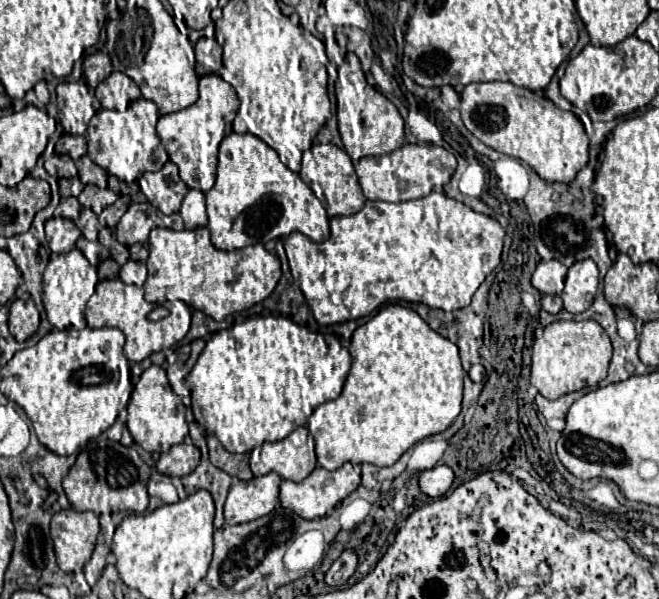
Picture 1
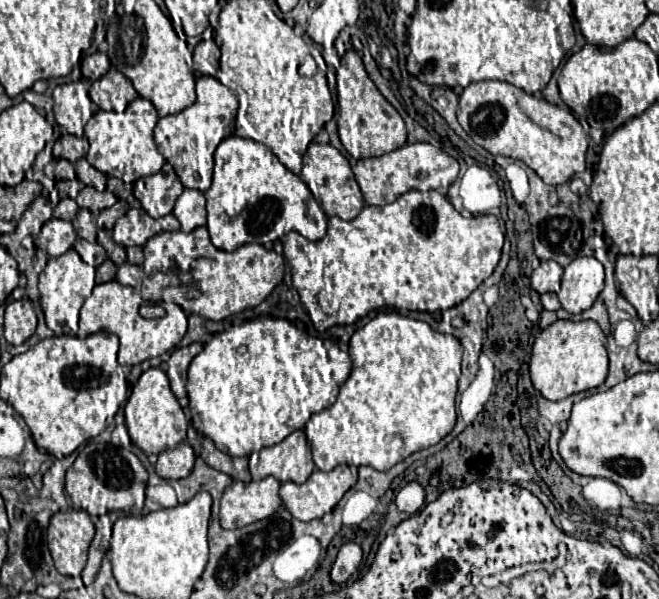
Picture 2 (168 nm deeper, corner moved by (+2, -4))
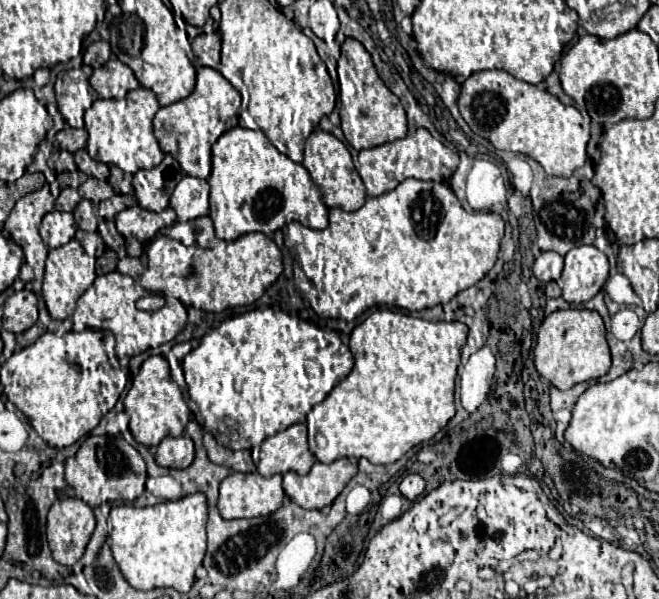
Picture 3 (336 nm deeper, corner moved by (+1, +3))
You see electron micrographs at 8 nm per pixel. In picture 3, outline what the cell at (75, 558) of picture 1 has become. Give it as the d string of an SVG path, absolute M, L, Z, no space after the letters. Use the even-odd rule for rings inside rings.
M79 498L57 500L47 516L47 542L55 562L73 566L85 552L95 530L91 506Z

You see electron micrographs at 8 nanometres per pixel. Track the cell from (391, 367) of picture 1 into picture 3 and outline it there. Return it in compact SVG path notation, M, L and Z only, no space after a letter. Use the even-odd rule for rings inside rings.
M388 308L375 310L350 334L349 348L355 358L353 370L307 414L308 444L313 456L325 464L343 456L367 458L373 464L391 464L413 446L431 440L455 416L453 390L465 340L467 326L463 322L431 322Z

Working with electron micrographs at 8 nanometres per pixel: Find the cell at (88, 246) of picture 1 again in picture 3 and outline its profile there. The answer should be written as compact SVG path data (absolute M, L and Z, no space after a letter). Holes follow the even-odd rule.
M79 230L79 232L75 234L75 238L79 240L79 244L83 246L83 250L85 250L89 256L98 258L106 249L102 237L99 236L97 232L89 234L89 232L85 232L85 230Z

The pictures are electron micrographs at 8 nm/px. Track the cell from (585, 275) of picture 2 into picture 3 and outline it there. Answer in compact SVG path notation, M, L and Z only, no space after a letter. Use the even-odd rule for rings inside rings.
M579 246L565 254L565 268L557 284L571 304L591 300L609 276L607 256L595 246Z

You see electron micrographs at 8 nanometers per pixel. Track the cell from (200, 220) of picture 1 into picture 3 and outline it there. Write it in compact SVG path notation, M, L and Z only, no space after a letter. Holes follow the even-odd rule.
M183 176L171 194L169 206L177 212L179 222L209 214L209 184L195 176Z

